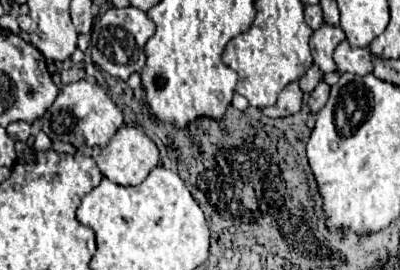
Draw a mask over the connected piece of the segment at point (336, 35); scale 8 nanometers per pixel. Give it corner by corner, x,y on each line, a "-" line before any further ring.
323,24
317,28
311,36
311,52
313,52
313,62
323,70
323,72
337,72
337,66
333,62
333,50
337,48
339,42
345,40
345,32
335,26

